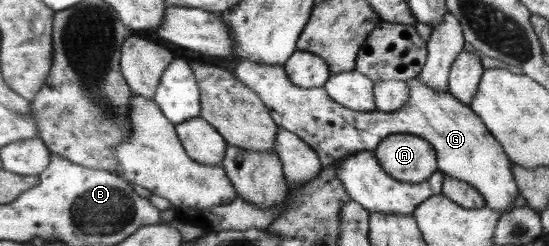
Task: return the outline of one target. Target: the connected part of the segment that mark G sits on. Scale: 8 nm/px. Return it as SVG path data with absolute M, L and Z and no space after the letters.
M241 60L239 63L235 64L235 67L237 67L237 69L233 69L232 67L234 75L244 84L247 84L250 88L252 88L254 92L257 92L257 95L263 100L265 107L270 109L272 119L276 121L276 124L279 125L280 128L284 128L285 130L291 131L291 133L295 133L295 135L297 135L301 140L304 140L305 143L307 143L311 149L313 149L313 151L317 152L319 155L319 160L321 160L321 166L323 166L323 168L355 152L373 152L373 150L379 146L379 143L383 139L389 137L389 135L397 133L412 134L425 139L425 141L427 141L433 147L433 149L435 149L439 172L450 175L449 177L453 177L453 179L459 179L459 181L469 183L473 189L477 189L477 191L481 193L481 196L483 199L485 199L487 206L493 208L495 211L501 212L503 215L505 215L508 211L511 211L513 208L517 208L511 206L511 204L513 204L515 199L519 197L520 189L517 188L516 178L512 174L513 163L508 159L507 153L504 152L503 145L501 145L496 137L488 131L488 127L485 127L484 121L476 115L476 112L474 112L472 108L469 107L469 105L461 103L461 100L458 100L448 89L445 91L436 91L435 88L425 86L425 83L423 83L418 77L414 77L406 81L406 84L408 85L408 98L399 109L396 109L392 112L384 112L379 110L355 111L354 109L349 109L348 107L345 107L344 105L341 105L340 103L337 103L335 100L331 99L325 89L323 89L323 86L316 88L302 88L293 85L293 82L289 81L288 77L286 76L286 71L281 66L260 64L251 60Z

